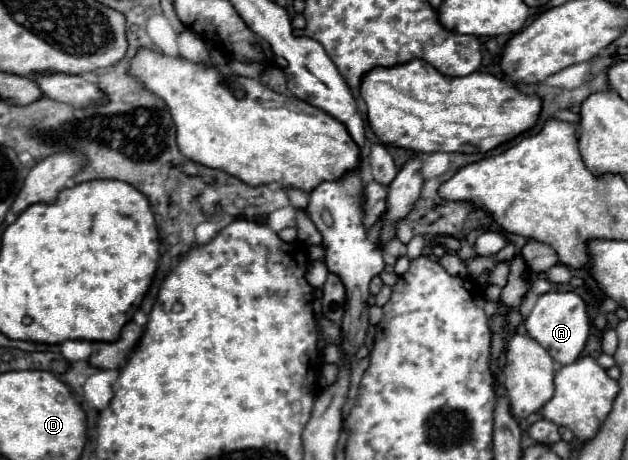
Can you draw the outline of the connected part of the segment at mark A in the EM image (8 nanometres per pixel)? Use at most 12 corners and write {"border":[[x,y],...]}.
{"border":[[549,291],[525,319],[557,363],[573,363],[591,331],[575,291]]}

